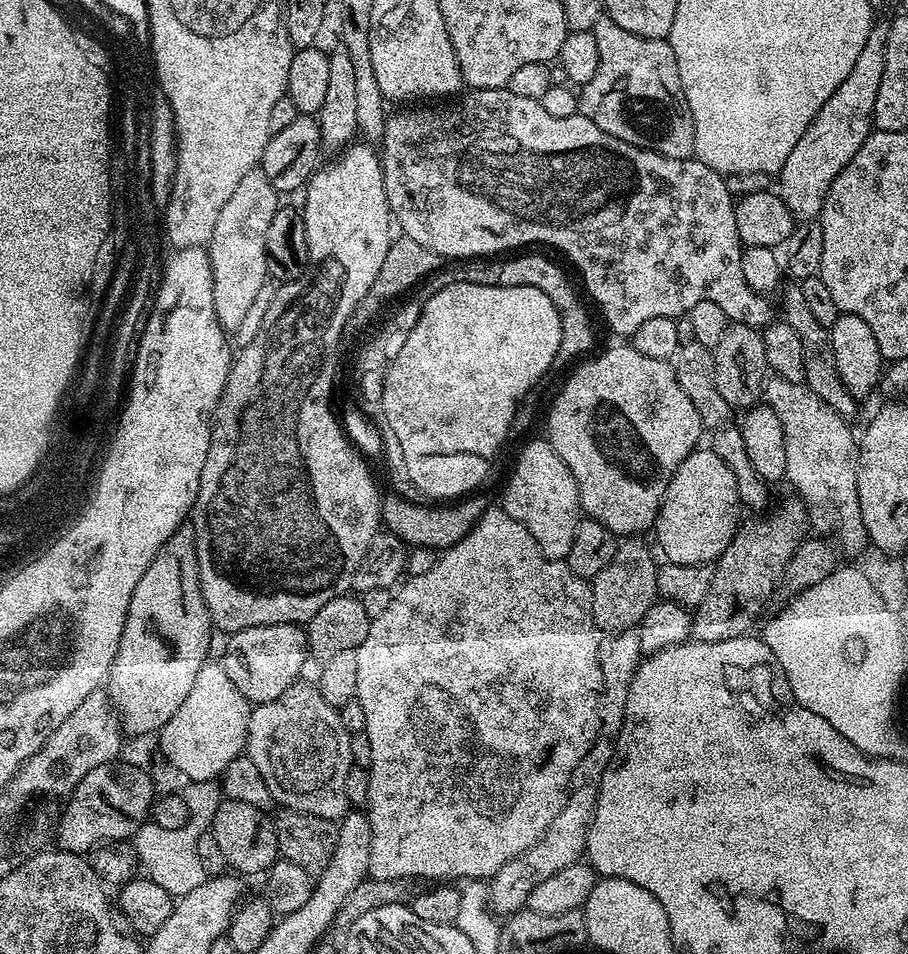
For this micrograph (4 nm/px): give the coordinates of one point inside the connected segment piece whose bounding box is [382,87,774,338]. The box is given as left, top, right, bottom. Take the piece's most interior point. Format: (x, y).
(651, 236)

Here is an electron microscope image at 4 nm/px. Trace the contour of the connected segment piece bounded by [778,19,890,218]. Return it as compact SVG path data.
M877 19L873 23L866 46L862 46L862 54L858 54L858 62L854 62L854 70L850 70L842 86L838 86L838 90L834 90L834 94L826 98L826 102L780 167L778 195L780 201L792 211L793 217L816 218L823 213L834 178L846 167L850 158L858 154L862 142L873 131L872 111L882 78L880 58L884 55L884 46L888 42L889 27L887 19Z

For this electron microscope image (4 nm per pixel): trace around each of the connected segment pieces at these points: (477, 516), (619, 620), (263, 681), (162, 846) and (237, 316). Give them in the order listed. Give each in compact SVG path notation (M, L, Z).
M468 494L455 502L440 502L435 505L437 508L431 508L428 504L411 504L400 496L388 496L385 500L383 497L378 508L378 516L383 527L399 540L403 540L405 545L412 548L447 550L453 548L463 536L467 536L483 520L484 513L490 507L490 501L480 495Z
M624 538L616 545L616 558L590 581L592 594L592 622L604 634L615 634L627 628L636 628L649 608L640 588L656 587L657 561L652 561L652 552L640 538Z
M271 624L254 626L227 637L228 649L224 652L222 663L224 673L234 682L245 700L253 705L265 704L283 694L291 684L301 679L304 656L309 655L308 638L305 629L298 624Z
M196 780L181 789L180 795L186 802L188 820L182 830L165 830L165 832L152 832L155 825L151 820L141 823L134 834L134 846L136 857L141 867L146 868L145 872L156 884L162 886L169 892L169 895L182 898L194 891L207 881L202 862L199 861L198 839L201 834L212 827L213 819L217 816L224 800L221 783L215 780Z
M253 170L246 173L238 182L238 186L226 200L226 206L218 214L214 224L207 250L210 254L208 265L212 271L212 293L214 294L214 306L216 318L226 332L234 332L246 315L246 311L257 296L260 288L266 284L269 275L269 261L266 251L267 232L270 228L273 216L280 207L279 193L268 180L268 176L262 170Z

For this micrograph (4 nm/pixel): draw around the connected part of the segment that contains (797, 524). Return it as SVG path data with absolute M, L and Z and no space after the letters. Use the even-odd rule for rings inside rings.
M791 499L781 508L753 515L756 516L753 520L748 520L745 524L743 521L737 527L730 546L726 546L719 560L715 561L706 598L702 598L702 602L695 605L691 613L691 635L697 641L715 642L721 636L729 640L747 636L753 631L752 623L759 618L764 603L767 605L771 601L776 584L810 528L808 509L799 499ZM764 514L765 516L760 516Z

